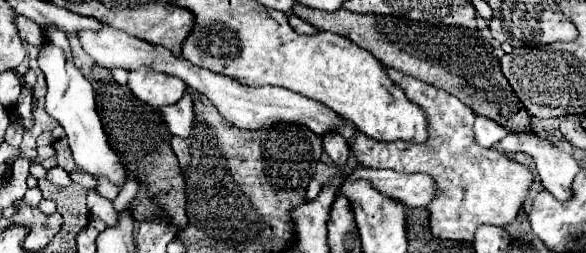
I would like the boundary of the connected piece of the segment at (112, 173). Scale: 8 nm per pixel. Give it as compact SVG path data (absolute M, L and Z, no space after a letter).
M43 26L43 36L45 40L43 40L43 48L39 48L39 68L43 70L47 80L47 102L45 102L47 114L67 132L73 158L85 172L93 176L103 174L117 186L123 186L127 180L125 168L119 162L119 156L111 150L107 136L103 132L103 124L95 110L93 86L73 64L73 54L67 34L57 26Z

